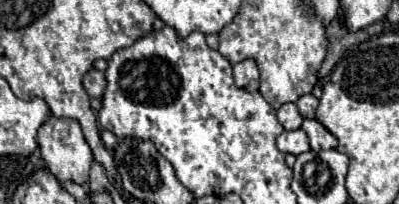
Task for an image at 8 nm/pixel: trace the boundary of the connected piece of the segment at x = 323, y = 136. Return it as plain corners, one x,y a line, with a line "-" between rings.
305,118
303,120
303,126
301,126
309,140
311,140
311,150
313,152
319,152
319,150
331,150
331,148
337,148
337,138
315,118

